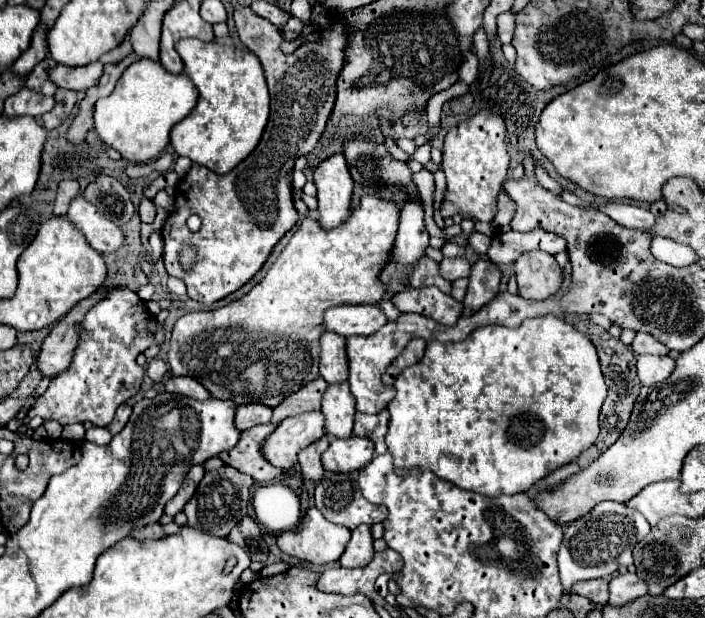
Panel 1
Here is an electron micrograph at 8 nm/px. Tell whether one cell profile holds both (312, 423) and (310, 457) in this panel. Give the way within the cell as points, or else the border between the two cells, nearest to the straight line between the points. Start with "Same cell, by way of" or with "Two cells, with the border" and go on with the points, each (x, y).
Two cells, with the border (298, 462), (298, 453), (300, 453), (302, 449), (307, 449), (312, 443), (314, 443), (314, 441), (317, 441), (322, 435), (325, 434)

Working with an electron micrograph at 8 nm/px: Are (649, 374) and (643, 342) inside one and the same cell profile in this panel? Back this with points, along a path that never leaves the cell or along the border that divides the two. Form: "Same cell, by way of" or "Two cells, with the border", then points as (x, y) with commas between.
Two cells, with the border (637, 355), (668, 355)

